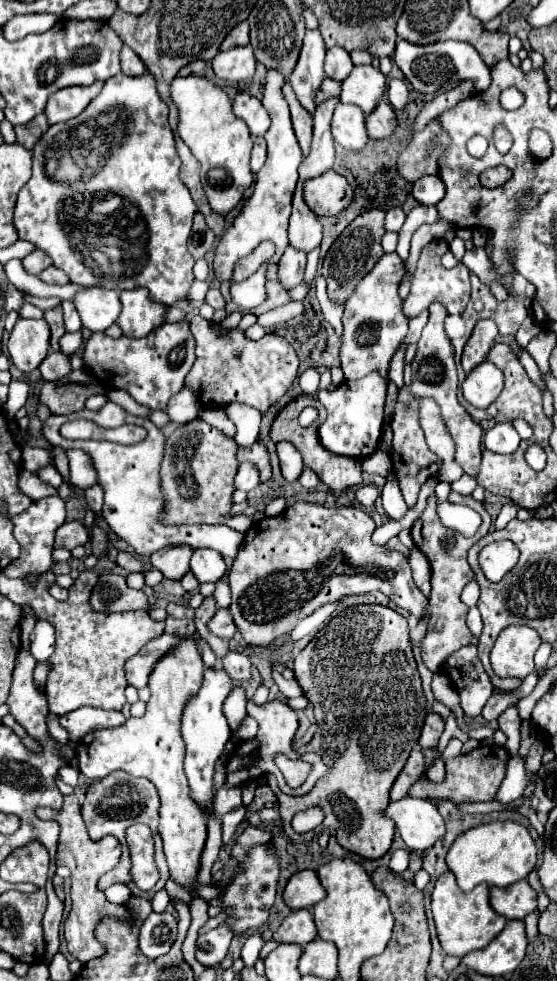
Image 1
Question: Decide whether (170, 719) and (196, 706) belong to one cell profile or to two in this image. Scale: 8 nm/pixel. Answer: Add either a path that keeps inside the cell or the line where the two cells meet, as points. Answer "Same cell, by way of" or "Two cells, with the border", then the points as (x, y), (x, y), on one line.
Two cells, with the border (191, 796), (190, 787), (183, 771), (185, 742), (181, 735), (181, 719), (186, 702), (188, 702), (190, 696), (198, 692), (202, 685), (205, 668)

